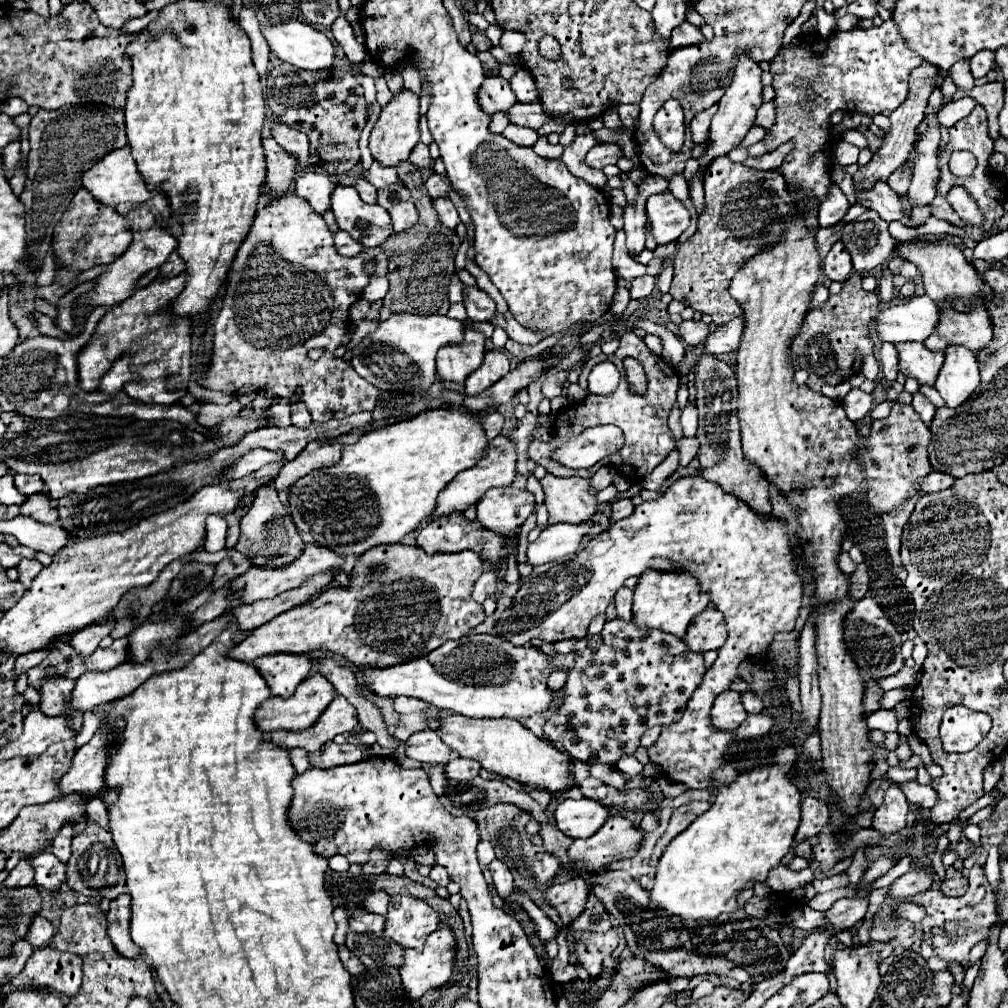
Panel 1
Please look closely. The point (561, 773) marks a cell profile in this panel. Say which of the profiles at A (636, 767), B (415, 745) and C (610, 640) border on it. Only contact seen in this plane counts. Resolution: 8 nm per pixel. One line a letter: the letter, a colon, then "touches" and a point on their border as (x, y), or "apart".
A: apart
B: touches (441, 738)
C: touches (557, 747)

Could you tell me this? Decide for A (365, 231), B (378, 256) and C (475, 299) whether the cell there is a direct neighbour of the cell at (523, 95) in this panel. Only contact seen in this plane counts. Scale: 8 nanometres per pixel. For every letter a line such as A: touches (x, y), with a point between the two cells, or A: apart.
A: apart
B: apart
C: apart

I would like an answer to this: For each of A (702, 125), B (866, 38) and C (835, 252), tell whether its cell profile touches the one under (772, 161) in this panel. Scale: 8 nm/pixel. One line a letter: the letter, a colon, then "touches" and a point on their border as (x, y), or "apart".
A: apart
B: touches (785, 154)
C: apart

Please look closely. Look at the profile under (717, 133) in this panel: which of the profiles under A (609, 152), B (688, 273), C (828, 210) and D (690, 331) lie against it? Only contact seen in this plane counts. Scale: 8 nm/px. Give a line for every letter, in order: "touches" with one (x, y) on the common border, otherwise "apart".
A: apart
B: touches (703, 182)
C: apart
D: apart

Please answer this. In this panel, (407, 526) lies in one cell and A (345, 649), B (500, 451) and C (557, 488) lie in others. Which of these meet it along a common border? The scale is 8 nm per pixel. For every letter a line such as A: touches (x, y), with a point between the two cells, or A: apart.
A: touches (380, 545)
B: touches (455, 478)
C: apart

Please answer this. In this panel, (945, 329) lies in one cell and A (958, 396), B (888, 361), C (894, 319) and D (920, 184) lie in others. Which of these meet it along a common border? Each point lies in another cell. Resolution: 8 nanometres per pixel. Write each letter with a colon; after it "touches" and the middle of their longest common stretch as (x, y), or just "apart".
A: touches (960, 346)
B: apart
C: touches (936, 324)
D: apart

